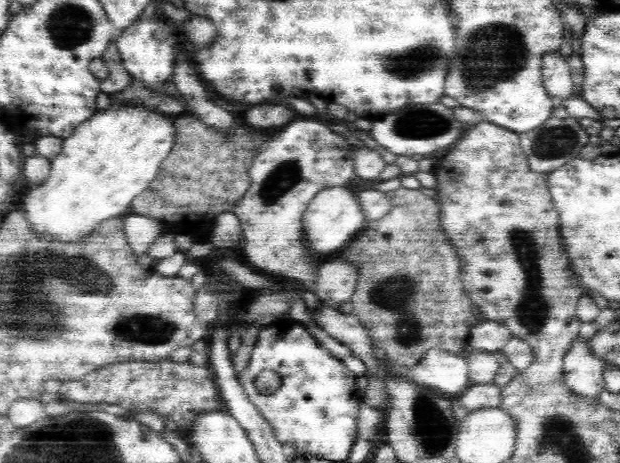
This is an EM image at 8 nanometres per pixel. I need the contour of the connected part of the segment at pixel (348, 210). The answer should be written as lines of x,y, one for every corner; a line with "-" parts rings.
339,184
319,190
303,215
303,232
306,233
309,246
319,252
319,256
340,252
365,227
367,217
359,204
359,195
351,185

